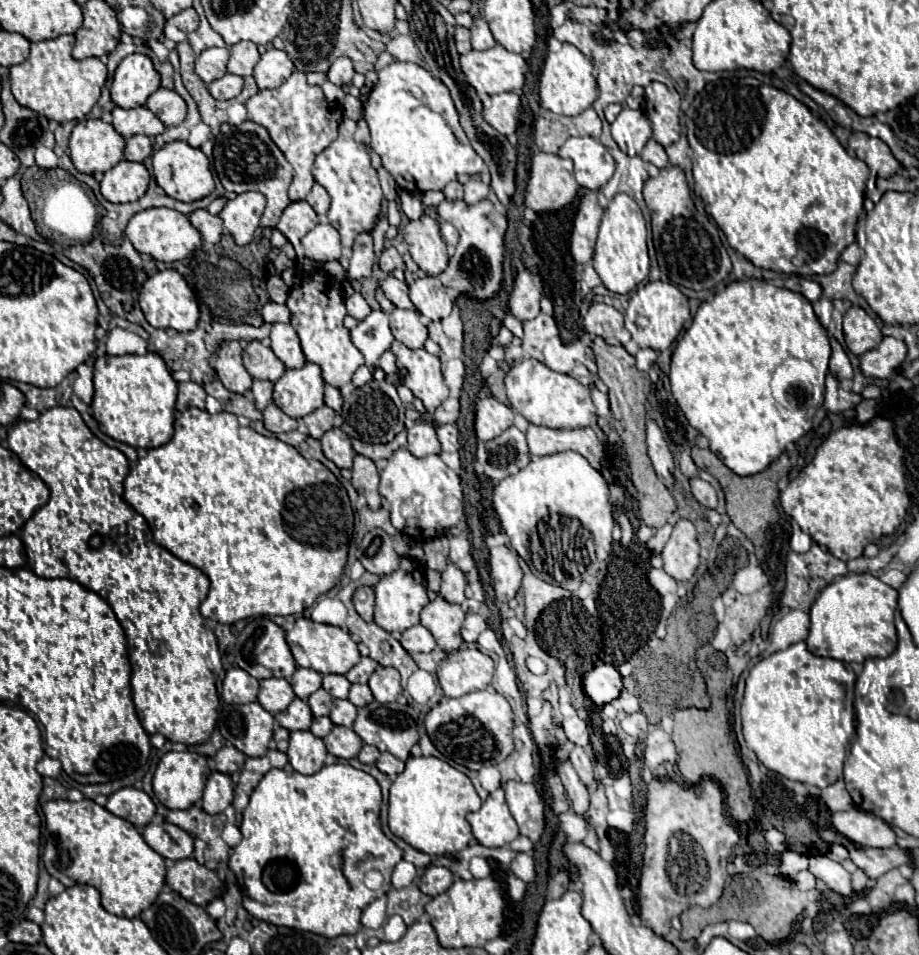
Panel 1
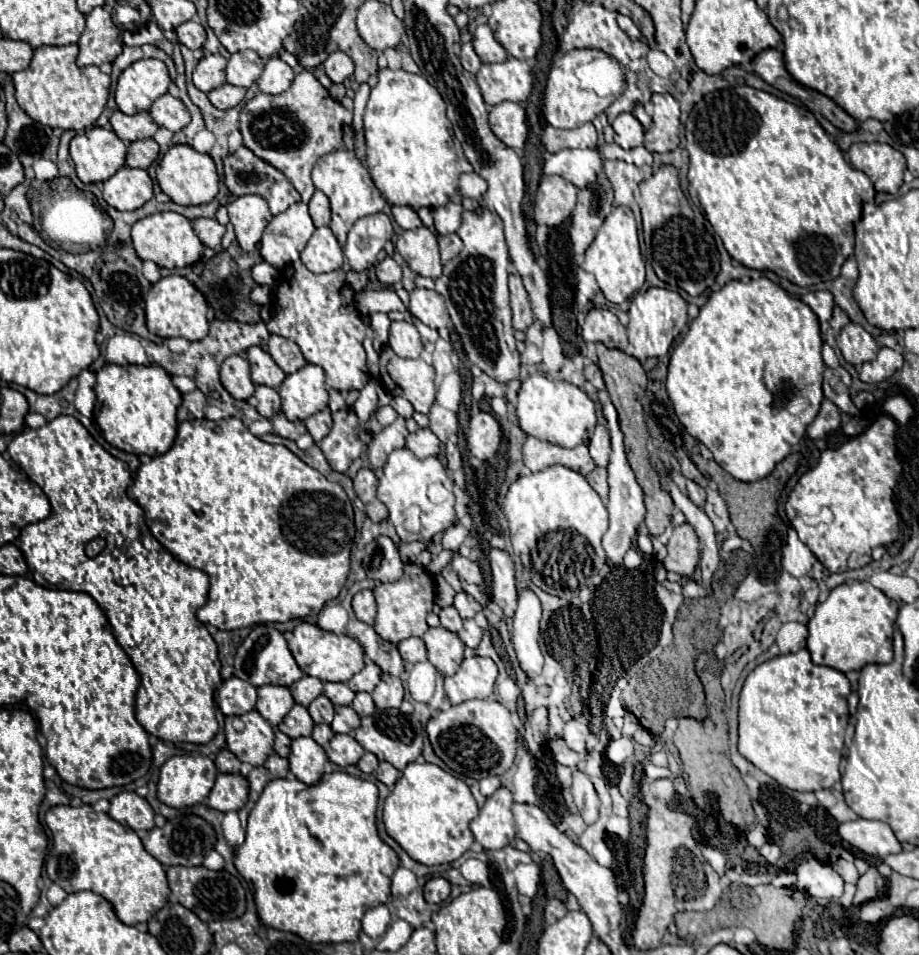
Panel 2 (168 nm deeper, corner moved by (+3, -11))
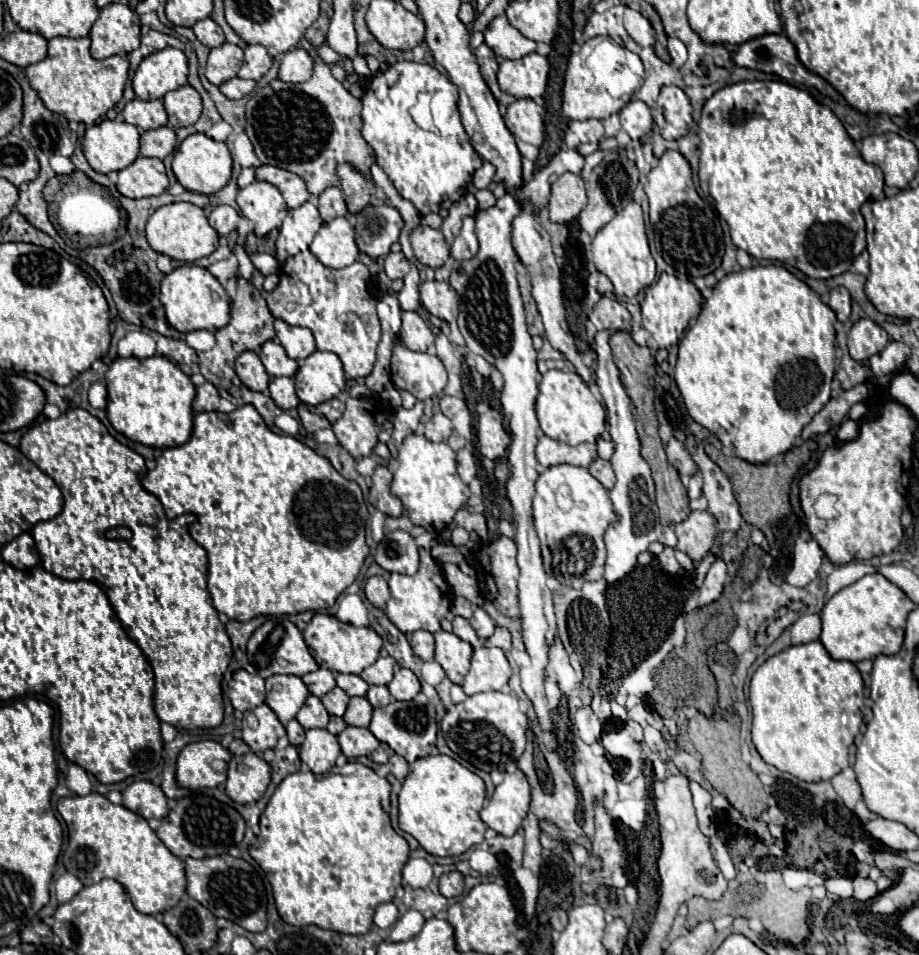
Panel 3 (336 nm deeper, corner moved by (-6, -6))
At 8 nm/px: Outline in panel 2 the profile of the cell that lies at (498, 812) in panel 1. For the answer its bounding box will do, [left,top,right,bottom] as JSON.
[469,787,515,849]

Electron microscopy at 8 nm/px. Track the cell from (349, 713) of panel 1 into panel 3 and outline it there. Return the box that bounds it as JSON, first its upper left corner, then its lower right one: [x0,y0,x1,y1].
[344,698,372,726]

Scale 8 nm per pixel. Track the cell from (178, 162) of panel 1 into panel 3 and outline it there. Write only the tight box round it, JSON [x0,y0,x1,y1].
[172,132,232,194]

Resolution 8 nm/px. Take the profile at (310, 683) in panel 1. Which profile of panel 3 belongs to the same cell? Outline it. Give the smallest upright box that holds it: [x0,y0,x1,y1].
[302,668,336,698]

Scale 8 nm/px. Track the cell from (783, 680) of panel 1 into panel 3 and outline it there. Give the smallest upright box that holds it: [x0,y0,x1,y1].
[750,640,864,782]

